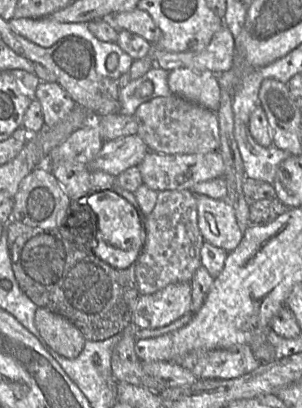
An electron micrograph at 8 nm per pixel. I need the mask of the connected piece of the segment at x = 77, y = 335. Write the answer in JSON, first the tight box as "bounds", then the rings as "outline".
{"bounds":[34,307,86,359],"outline":[[[38,307],[34,322],[40,336],[59,355],[67,359],[75,359],[81,353],[86,339],[68,319]]]}

